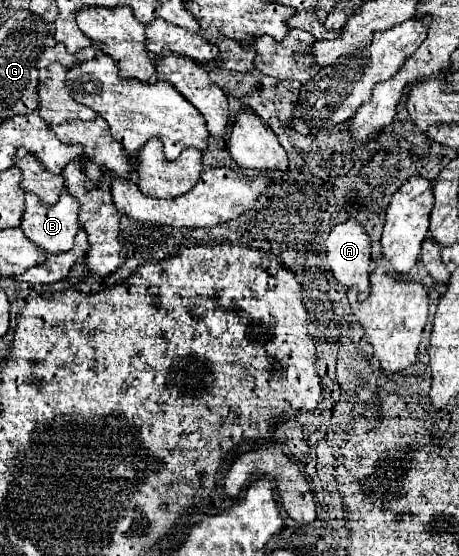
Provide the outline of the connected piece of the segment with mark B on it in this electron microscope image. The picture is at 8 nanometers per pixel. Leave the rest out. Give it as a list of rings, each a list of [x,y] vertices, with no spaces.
[[[64,192],[58,200],[58,204],[48,206],[42,204],[40,198],[36,198],[34,194],[26,194],[26,212],[22,218],[20,228],[24,230],[24,234],[36,242],[38,246],[42,246],[48,254],[62,254],[66,250],[70,250],[74,246],[74,236],[80,230],[80,220],[78,220],[78,210],[80,204],[74,196],[70,196],[68,192]]]

